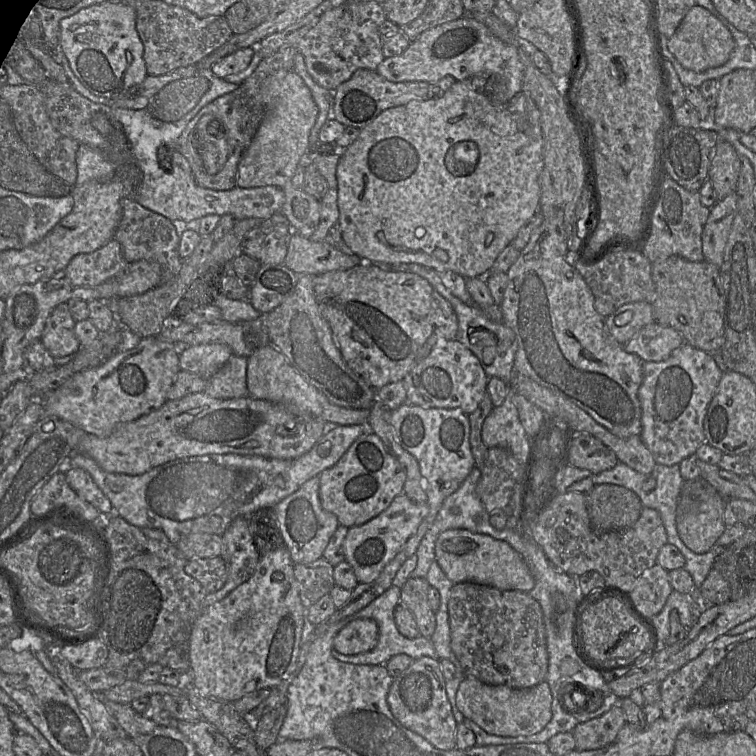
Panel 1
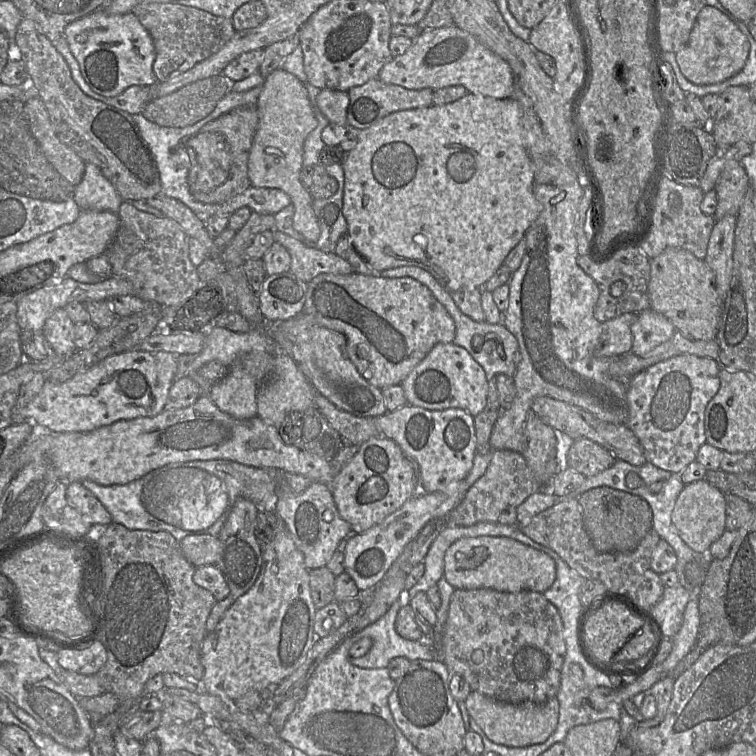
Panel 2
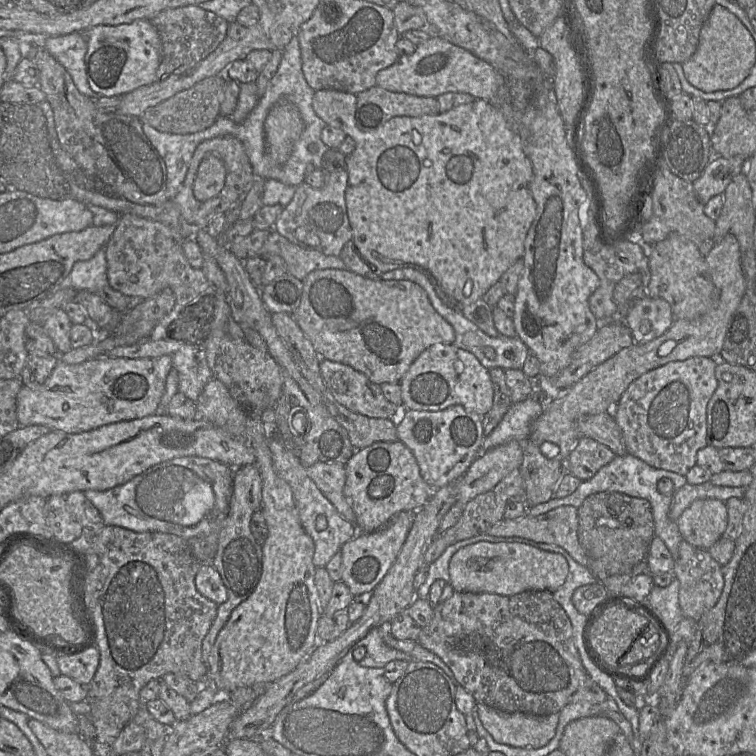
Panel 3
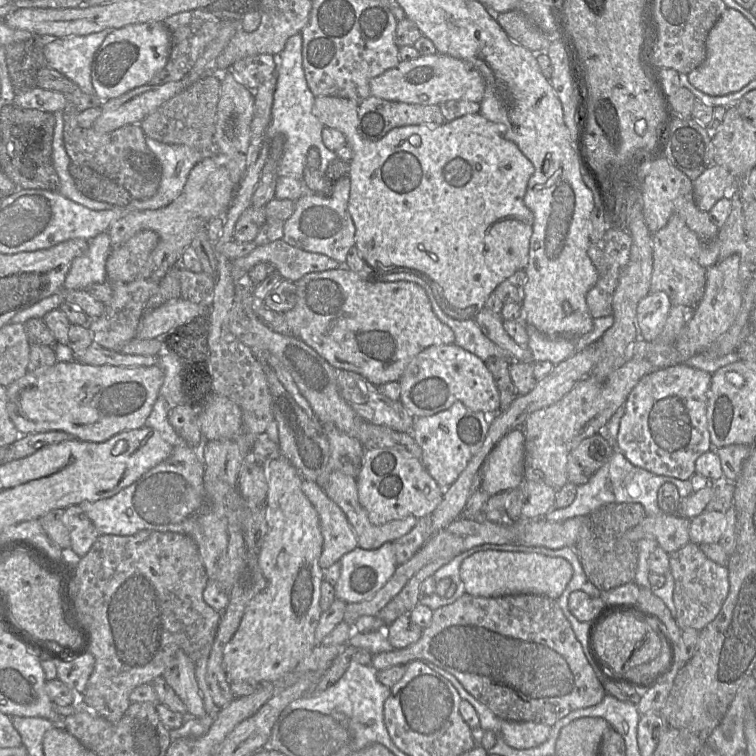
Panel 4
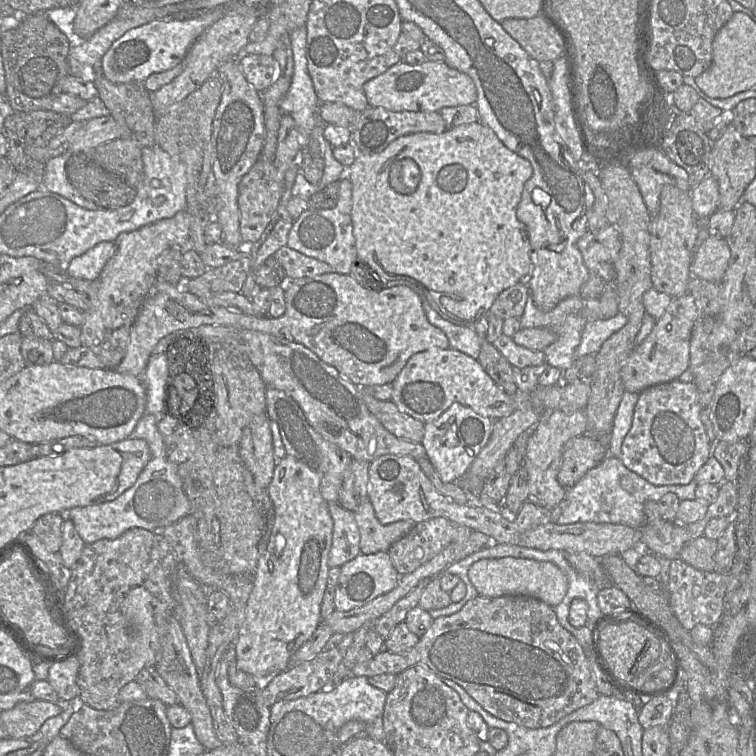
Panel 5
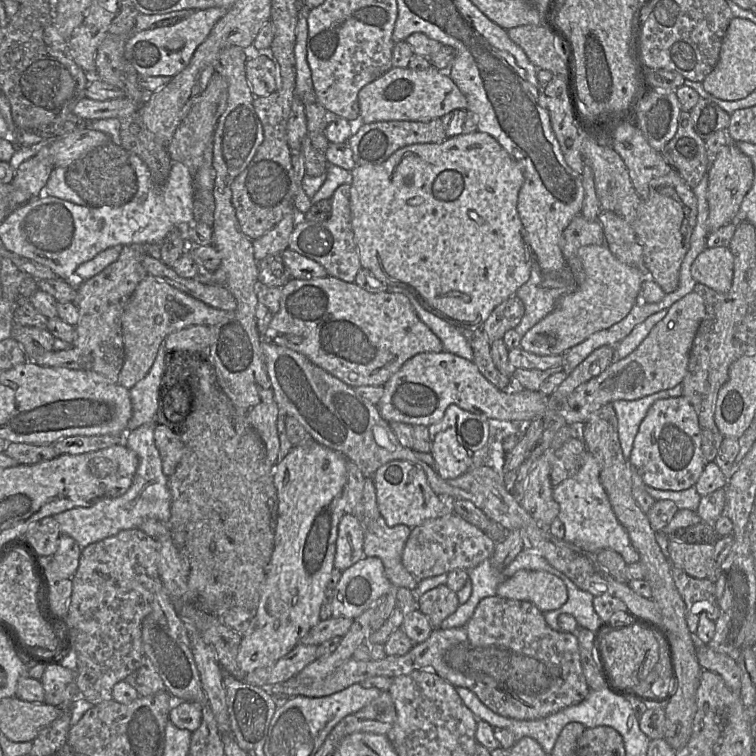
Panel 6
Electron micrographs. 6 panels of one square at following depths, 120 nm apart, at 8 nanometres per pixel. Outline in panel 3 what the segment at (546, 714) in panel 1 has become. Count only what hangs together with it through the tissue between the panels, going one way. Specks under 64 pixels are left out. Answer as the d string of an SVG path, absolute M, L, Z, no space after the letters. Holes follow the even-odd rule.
M477 703L475 710L484 728L499 744L521 748L541 748L555 736L559 713L536 716L507 713Z

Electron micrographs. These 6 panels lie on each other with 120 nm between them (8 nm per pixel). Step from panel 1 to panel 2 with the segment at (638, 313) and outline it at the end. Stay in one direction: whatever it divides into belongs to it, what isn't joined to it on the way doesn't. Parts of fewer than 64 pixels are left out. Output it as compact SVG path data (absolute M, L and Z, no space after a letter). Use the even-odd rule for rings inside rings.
M625 313L601 323L595 356L620 357L631 352L633 336L631 325L638 313Z

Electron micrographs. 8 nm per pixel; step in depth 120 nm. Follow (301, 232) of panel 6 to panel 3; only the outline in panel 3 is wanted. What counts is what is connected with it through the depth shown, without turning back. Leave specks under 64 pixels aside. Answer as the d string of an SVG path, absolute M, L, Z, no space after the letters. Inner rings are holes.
M341 169L328 173L328 181L323 188L315 189L306 183L297 186L294 197L284 207L273 226L273 230L302 248L315 249L328 256L340 256L344 245L352 240L352 228L345 201L347 184L348 172L346 169ZM300 226L309 227L318 234L320 238L319 246L306 246L295 237L295 230Z

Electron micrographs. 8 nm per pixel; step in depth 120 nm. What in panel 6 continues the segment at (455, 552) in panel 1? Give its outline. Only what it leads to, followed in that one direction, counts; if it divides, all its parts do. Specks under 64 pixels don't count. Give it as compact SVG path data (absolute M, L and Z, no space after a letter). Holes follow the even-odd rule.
M519 570L497 588L503 598L528 601L540 611L559 609L568 598L567 587L557 576L545 571Z

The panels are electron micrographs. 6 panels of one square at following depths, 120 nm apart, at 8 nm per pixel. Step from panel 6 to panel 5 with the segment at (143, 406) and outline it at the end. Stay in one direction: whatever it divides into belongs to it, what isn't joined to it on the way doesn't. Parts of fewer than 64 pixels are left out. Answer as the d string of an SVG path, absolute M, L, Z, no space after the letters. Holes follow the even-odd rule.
M166 353L151 356L141 379L147 394L145 414L157 417L168 415L165 412L165 387L168 379Z

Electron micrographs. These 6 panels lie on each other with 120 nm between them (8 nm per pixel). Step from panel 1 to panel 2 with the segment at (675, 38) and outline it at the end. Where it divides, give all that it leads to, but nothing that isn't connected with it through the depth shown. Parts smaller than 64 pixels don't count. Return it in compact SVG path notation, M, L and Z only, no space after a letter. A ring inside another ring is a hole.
M705 5L697 15L688 43L675 56L687 80L697 85L710 85L723 82L740 72L749 52L749 41L737 25L717 8Z

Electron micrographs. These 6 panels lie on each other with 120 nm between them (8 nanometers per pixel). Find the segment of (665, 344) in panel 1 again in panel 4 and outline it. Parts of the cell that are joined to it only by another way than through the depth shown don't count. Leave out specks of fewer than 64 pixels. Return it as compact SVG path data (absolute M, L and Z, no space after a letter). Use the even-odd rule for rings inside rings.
M651 292L641 299L636 310L639 338L647 342L654 341L661 333L671 307L665 292Z

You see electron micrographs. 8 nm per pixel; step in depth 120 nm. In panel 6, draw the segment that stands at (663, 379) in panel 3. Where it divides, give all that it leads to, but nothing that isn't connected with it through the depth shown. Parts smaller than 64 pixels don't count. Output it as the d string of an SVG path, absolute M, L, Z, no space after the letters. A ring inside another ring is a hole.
M682 395L660 399L649 408L641 422L628 462L640 474L645 485L660 490L684 490L696 484L706 465L701 441L698 417L689 401Z

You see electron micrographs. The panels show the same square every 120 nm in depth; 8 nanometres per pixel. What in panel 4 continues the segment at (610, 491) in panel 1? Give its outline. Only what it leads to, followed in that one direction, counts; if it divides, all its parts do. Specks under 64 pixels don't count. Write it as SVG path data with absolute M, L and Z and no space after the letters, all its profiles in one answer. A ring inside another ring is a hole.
M610 503L588 516L588 524L580 531L574 546L588 580L601 592L634 581L637 565L637 542L626 538L626 533L646 517L640 503Z

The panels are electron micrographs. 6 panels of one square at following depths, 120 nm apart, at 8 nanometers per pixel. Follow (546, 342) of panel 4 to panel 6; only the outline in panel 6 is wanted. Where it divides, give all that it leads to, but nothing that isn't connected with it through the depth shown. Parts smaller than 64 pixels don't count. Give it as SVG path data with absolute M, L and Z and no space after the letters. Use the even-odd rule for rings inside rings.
M534 257L528 281L516 292L524 305L523 317L515 328L521 338L555 308L560 297L576 289L574 276L567 265L559 276L544 277Z

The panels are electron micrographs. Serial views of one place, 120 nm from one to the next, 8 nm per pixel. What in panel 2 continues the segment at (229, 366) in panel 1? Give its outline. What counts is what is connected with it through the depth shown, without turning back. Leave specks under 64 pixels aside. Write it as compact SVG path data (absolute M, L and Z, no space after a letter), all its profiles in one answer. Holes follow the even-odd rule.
M231 366L229 372L213 384L207 396L223 412L241 420L258 416L258 384L241 366Z

